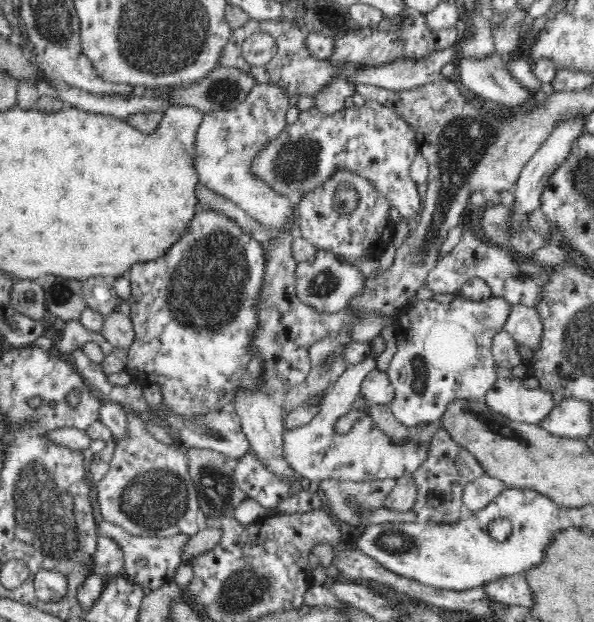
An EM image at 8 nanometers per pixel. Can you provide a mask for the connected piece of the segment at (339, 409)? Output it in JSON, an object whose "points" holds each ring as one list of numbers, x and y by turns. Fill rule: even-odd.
{"points":[[371,356,356,365,350,365,335,383,331,393,325,397,322,407,309,423,283,432,285,455,298,475,306,482,320,479,351,479,352,481,373,481,391,477,397,479,411,475,425,459,426,448,407,443,393,447,388,439,374,426,369,415,351,423,347,433,337,433,339,421,343,421,360,395,360,386,366,375,376,368]]}

